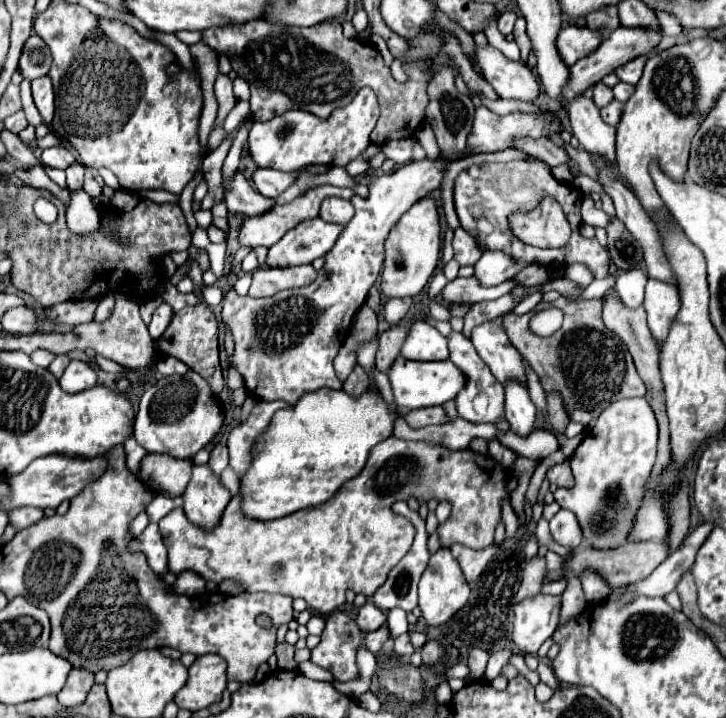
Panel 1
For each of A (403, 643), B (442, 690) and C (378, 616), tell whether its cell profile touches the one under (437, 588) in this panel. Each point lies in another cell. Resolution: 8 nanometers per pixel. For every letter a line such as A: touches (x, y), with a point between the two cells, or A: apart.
A: apart
B: apart
C: apart

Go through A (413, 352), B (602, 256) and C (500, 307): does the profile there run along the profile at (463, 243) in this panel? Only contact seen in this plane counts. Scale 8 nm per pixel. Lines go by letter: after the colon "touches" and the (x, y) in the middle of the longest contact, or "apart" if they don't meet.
A: apart
B: touches (473, 237)
C: apart

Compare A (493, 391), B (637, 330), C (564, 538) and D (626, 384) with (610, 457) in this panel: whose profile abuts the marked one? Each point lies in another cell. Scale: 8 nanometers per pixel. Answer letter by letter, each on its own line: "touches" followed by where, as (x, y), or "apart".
A: apart
B: touches (657, 436)
C: touches (577, 520)
D: touches (616, 401)

